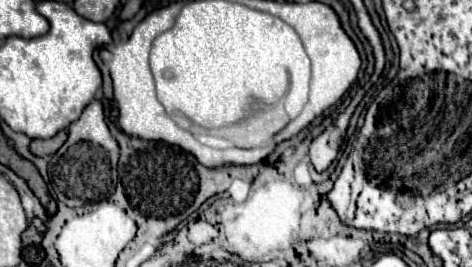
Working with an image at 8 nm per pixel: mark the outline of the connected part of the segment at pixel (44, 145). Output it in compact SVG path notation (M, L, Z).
M61 130L61 132L57 132L57 136L53 136L49 140L37 140L37 138L31 140L29 148L35 156L47 156L47 154L53 154L65 142L65 138L67 138L67 132Z

